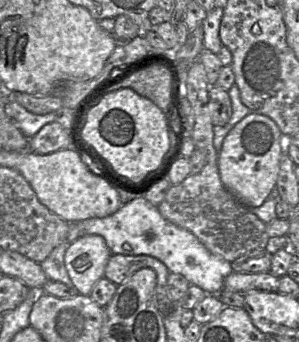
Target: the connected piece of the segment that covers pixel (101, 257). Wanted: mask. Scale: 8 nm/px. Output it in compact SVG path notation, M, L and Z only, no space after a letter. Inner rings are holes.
M87 234L69 244L65 267L77 292L90 295L94 285L104 277L112 253L103 237Z

